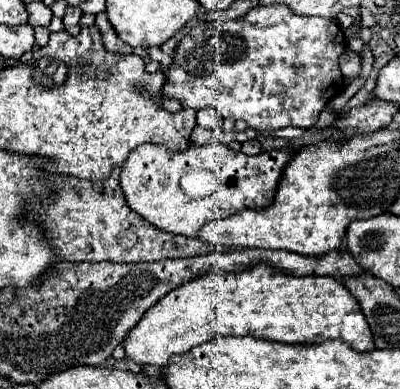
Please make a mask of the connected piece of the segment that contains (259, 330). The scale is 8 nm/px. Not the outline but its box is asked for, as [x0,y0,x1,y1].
[123,265,373,367]

